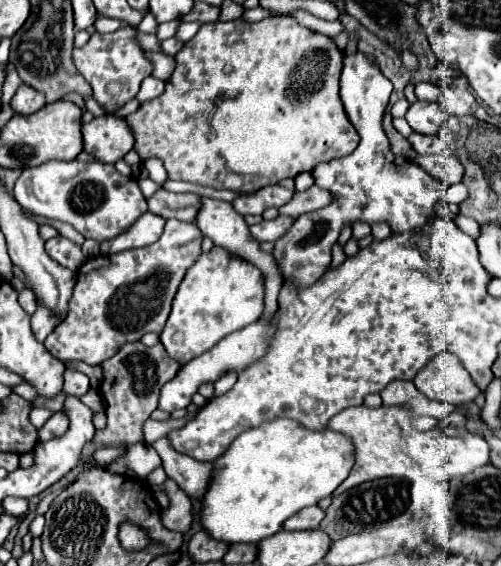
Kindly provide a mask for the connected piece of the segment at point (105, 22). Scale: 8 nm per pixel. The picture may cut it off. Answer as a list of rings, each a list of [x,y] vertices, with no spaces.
[[[98,18],[94,22],[94,28],[98,32],[116,32],[120,28],[126,28],[128,24],[124,24],[124,20],[112,20],[112,18]]]

